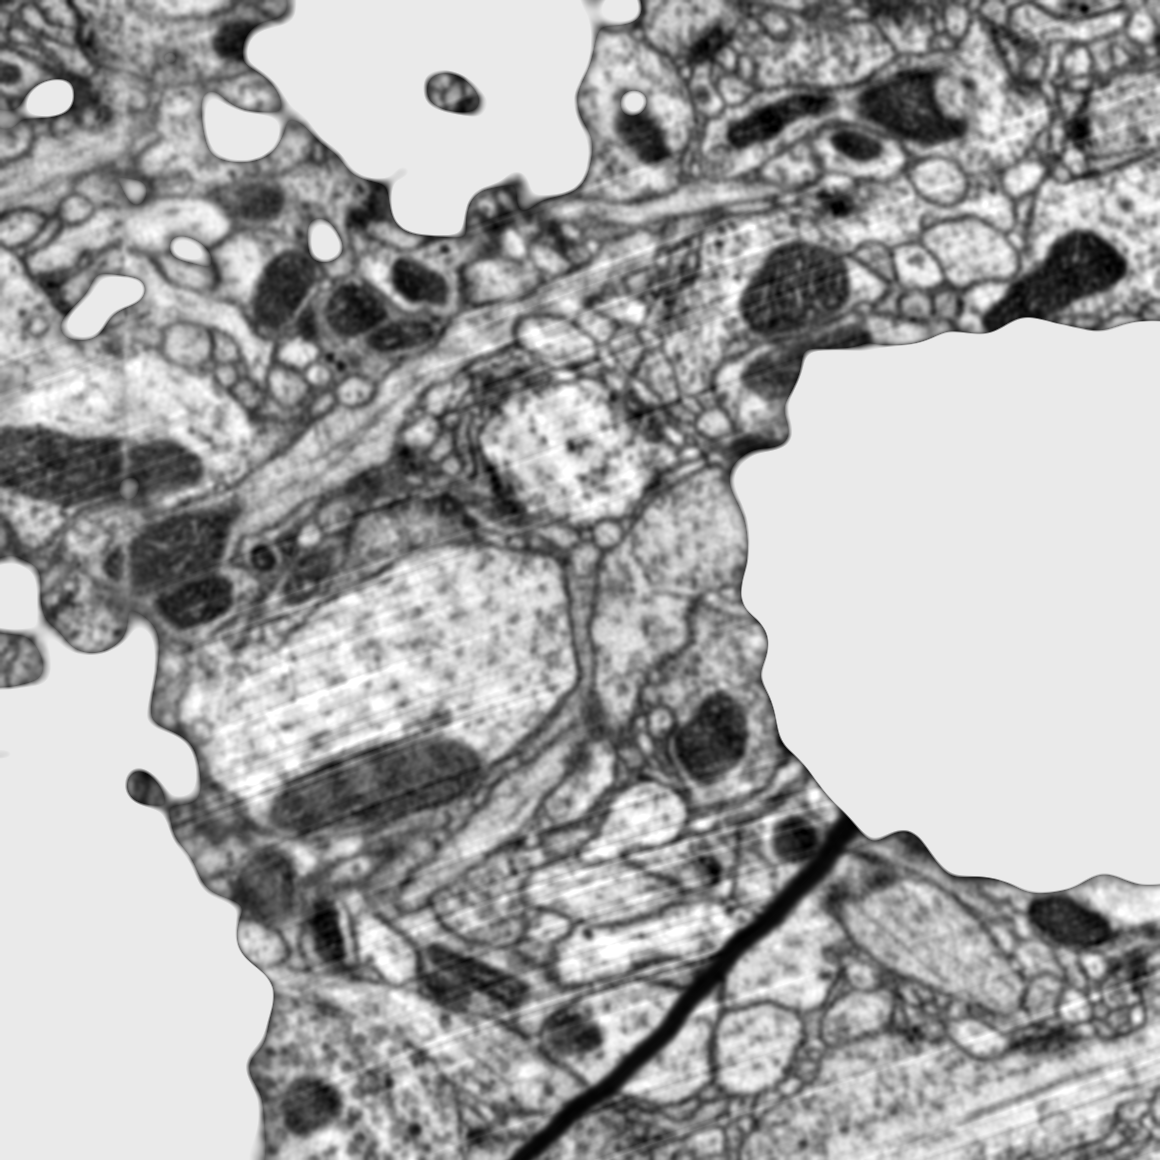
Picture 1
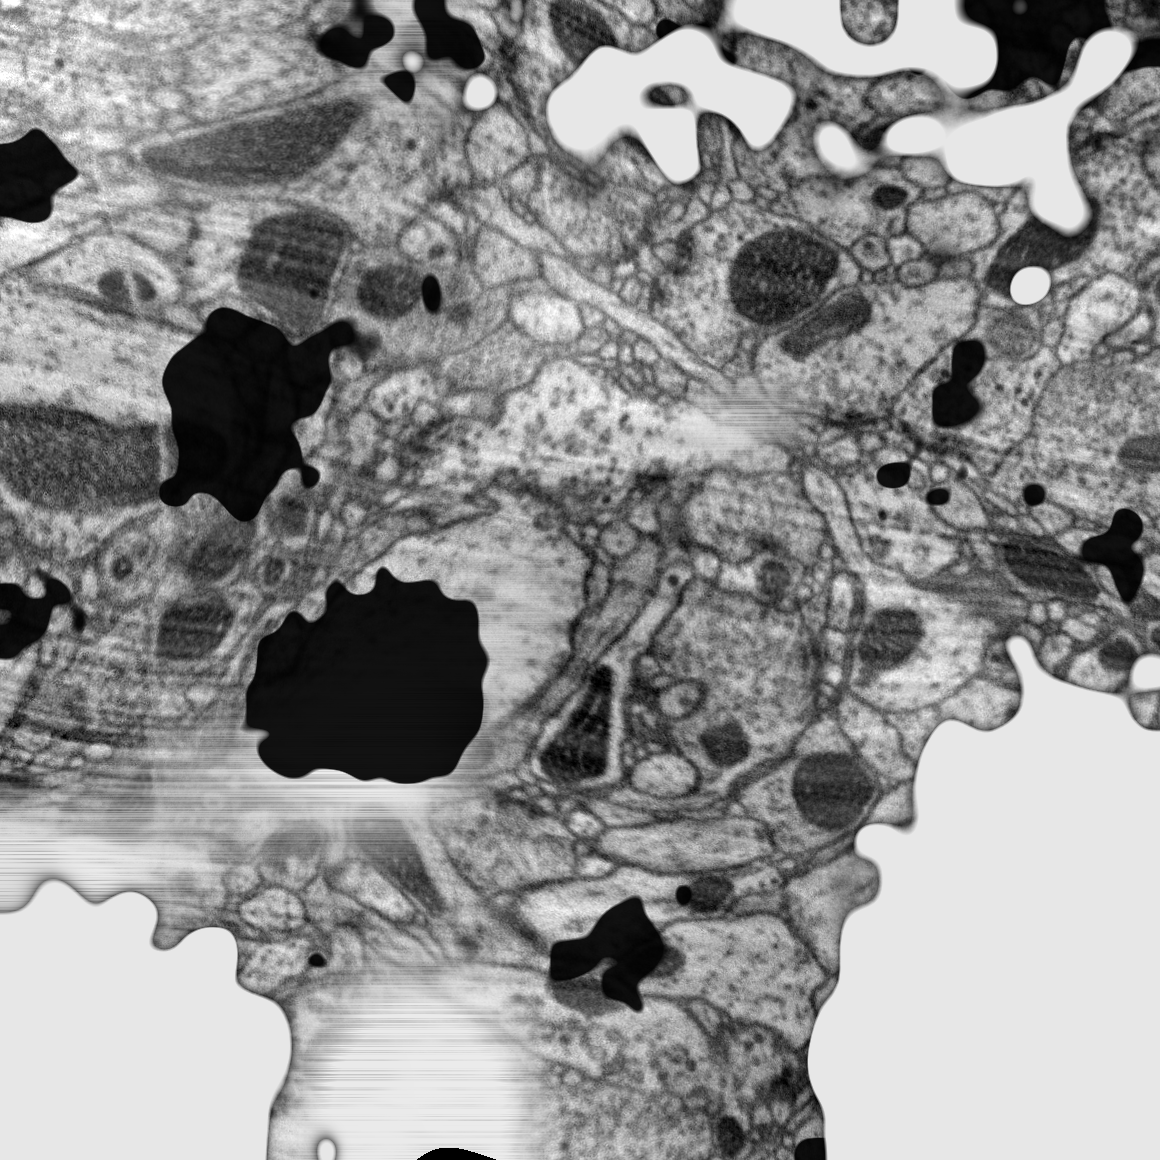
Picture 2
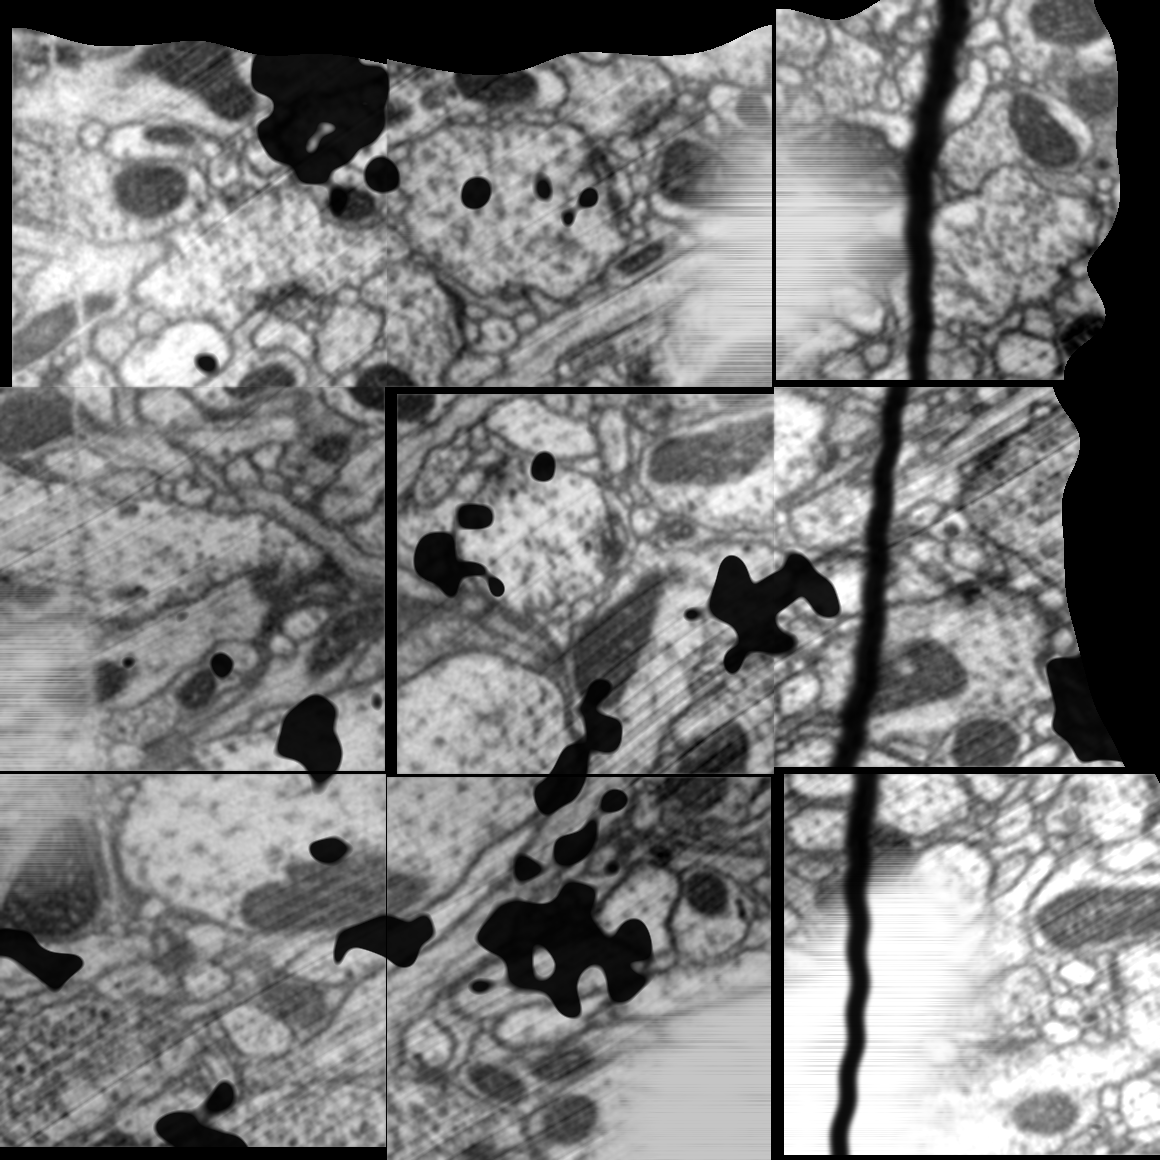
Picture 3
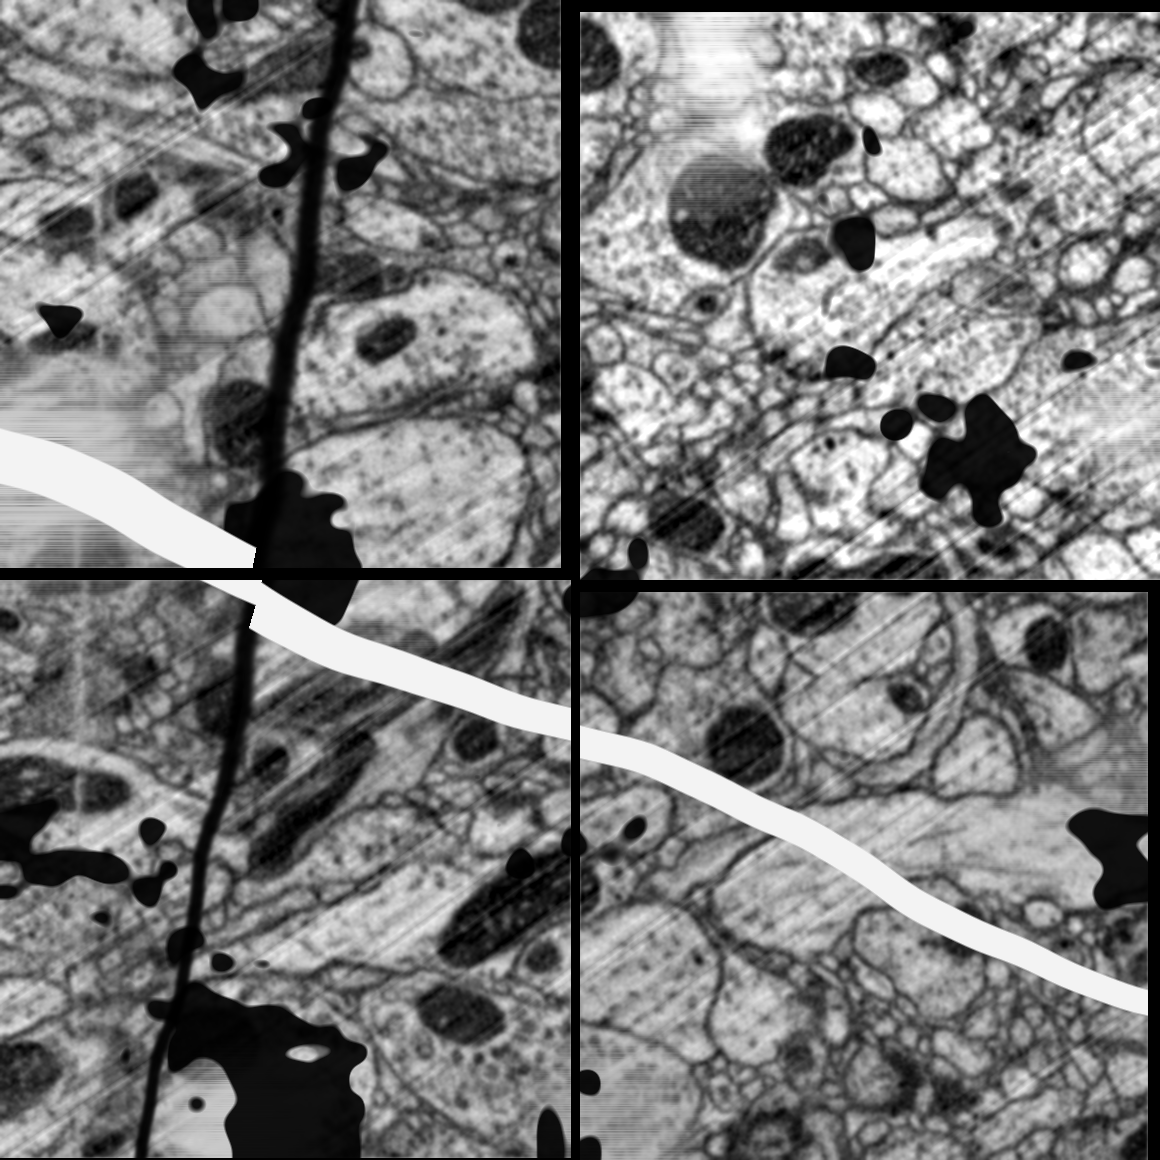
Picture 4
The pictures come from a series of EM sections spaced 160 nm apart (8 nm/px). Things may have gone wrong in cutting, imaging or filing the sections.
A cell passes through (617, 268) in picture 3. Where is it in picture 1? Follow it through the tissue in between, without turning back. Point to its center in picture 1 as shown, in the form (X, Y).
(957, 105)

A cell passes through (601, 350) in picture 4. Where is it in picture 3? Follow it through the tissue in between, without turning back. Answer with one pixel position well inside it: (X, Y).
(614, 427)

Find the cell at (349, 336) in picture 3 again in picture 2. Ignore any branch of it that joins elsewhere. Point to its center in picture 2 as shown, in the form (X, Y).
(498, 142)

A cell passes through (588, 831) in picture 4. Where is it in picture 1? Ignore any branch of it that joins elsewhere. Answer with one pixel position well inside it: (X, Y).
(584, 893)

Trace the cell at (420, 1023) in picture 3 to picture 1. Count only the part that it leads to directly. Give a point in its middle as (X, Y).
(382, 947)

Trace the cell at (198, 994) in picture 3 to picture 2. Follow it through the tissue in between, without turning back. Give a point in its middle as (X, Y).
(244, 878)

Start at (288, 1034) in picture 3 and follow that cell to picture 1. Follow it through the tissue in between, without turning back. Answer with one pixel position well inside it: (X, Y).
(253, 942)

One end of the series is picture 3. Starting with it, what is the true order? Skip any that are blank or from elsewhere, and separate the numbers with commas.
3, 1, 2, 4

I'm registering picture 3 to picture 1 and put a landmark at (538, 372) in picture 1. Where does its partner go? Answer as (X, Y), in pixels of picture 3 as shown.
(489, 462)

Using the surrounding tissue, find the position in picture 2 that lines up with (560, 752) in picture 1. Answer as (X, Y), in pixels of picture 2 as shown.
(566, 723)

